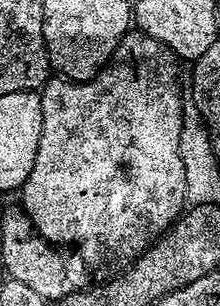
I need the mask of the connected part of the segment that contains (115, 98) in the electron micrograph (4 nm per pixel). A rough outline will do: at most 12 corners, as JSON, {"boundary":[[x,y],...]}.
{"boundary":[[130,31],[39,90],[19,205],[74,290],[186,208],[183,90]]}

